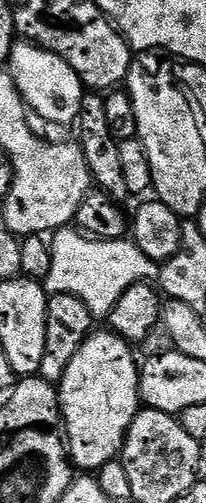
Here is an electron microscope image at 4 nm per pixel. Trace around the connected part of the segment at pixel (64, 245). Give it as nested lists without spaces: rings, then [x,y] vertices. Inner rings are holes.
[[[74,227],[60,228],[49,240],[51,265],[45,287],[52,296],[73,294],[89,306],[92,317],[105,318],[117,306],[117,298],[134,284],[145,284],[158,277],[160,265],[155,263],[131,238],[96,239]]]

